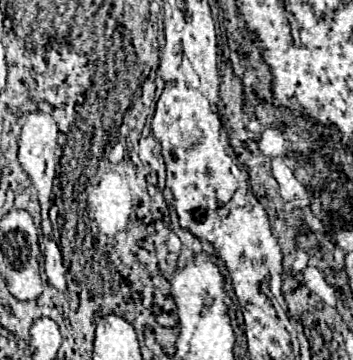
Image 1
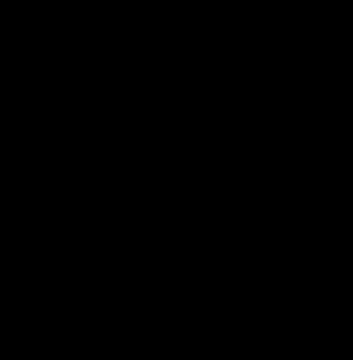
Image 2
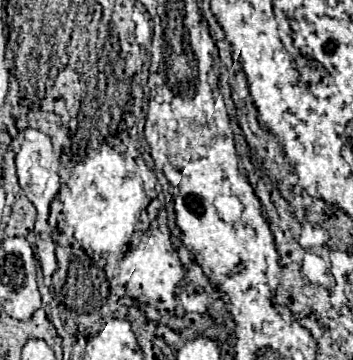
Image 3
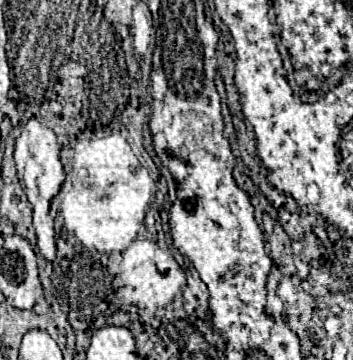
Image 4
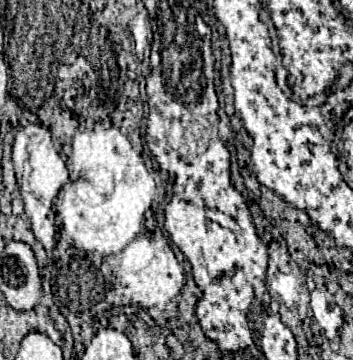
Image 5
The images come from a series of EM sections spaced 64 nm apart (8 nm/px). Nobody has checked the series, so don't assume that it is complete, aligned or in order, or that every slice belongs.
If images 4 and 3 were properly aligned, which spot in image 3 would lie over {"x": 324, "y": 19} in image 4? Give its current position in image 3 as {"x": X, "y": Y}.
{"x": 326, "y": 14}

